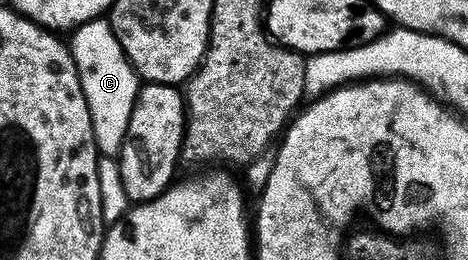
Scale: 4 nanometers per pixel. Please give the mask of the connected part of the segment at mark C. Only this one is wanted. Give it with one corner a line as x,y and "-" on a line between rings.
107,18
91,19
75,28
70,35
70,50
72,60
76,62
76,72
80,75
86,105
90,109
99,154
104,157
119,156
128,138
130,113
136,109
142,80
125,55

